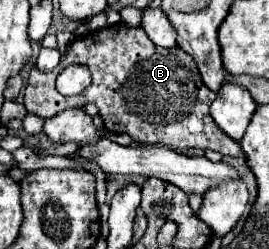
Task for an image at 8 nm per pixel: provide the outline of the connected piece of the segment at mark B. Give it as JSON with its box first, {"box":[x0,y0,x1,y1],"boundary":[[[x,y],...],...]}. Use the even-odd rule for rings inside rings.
{"box":[24,22,242,156],"boundary":[[[122,22],[114,24],[114,26],[106,26],[104,30],[98,30],[98,32],[90,32],[84,38],[72,40],[68,46],[66,58],[52,72],[44,74],[44,72],[38,72],[36,68],[30,70],[30,80],[24,90],[26,110],[40,118],[50,118],[66,108],[82,108],[84,104],[94,102],[100,110],[106,132],[128,134],[134,142],[164,144],[172,150],[176,150],[176,148],[202,148],[202,150],[210,148],[220,154],[238,156],[238,154],[242,154],[240,144],[234,142],[228,134],[222,134],[222,130],[218,130],[214,118],[210,116],[210,102],[214,102],[214,98],[216,98],[216,94],[204,86],[198,66],[190,58],[190,54],[186,54],[178,46],[176,48],[160,48],[146,36],[144,28],[140,28],[140,26],[132,28]],[[70,64],[86,66],[92,72],[92,84],[82,94],[66,98],[56,90],[56,76]]]}

